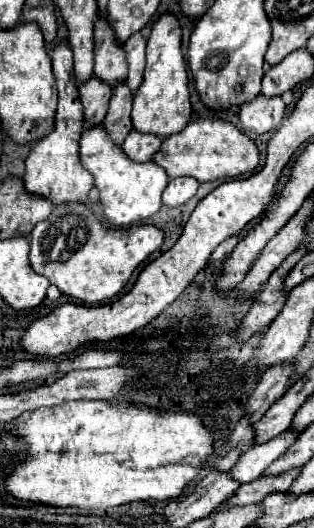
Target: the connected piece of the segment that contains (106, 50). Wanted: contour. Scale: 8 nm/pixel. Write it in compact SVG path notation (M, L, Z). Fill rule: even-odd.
M102 18L96 20L94 40L96 40L94 74L110 86L126 80L128 74L126 50L124 46L114 46L114 30L110 30L110 26L102 22Z

